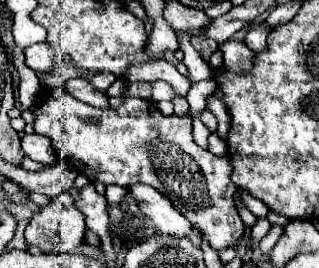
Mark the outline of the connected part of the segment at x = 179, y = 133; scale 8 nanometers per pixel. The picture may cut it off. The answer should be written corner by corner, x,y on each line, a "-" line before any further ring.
66,84
50,88
46,94
46,100
36,106
34,112
34,124
36,134
48,136
52,140
52,146
56,148
58,160
68,162
76,172
90,178
90,182
102,182
102,184
118,184
118,186
132,186
132,184
148,184
162,194
166,194
172,204
184,214
192,226
204,234
210,242
210,246
218,252
222,248
230,248
234,242
238,242
244,234
244,224
236,212
234,204
234,192
238,190
234,182
230,182
232,164
230,156
214,156
208,150
202,150
192,140
192,116
164,116
152,100
140,100
140,98
126,98
124,104
118,108
94,108
88,106
68,94

